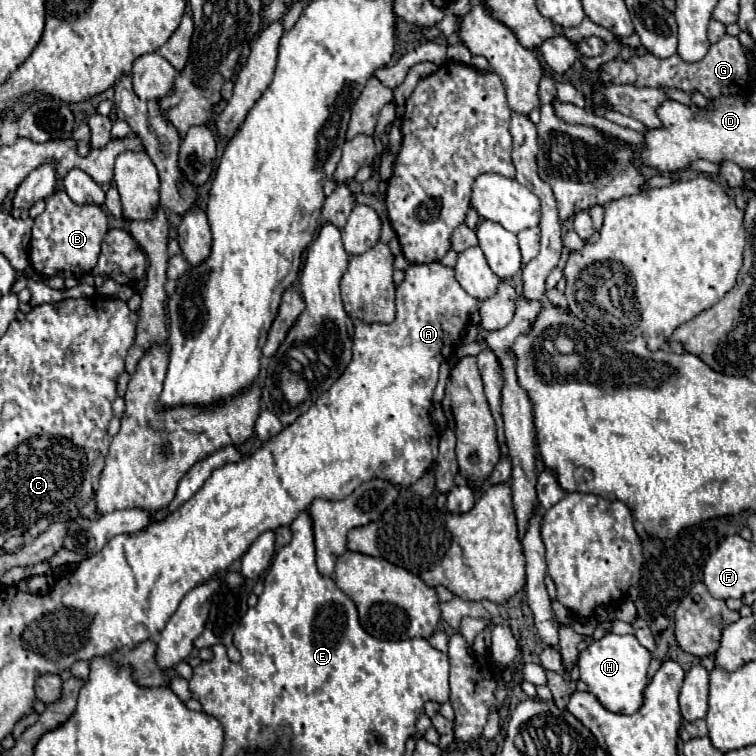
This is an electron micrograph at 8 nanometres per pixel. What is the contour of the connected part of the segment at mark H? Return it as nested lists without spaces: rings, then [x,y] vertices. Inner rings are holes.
[[[608,632],[604,638],[592,642],[586,650],[580,652],[580,680],[588,686],[588,692],[594,694],[606,710],[618,714],[634,714],[642,706],[642,690],[648,684],[646,670],[650,660],[650,652],[632,634],[618,636]]]

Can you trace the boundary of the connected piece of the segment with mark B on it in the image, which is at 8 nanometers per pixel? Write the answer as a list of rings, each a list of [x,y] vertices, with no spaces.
[[[56,190],[46,198],[46,210],[36,218],[29,244],[29,258],[35,272],[48,278],[75,277],[88,274],[98,262],[98,250],[104,234],[108,232],[108,218],[100,206],[78,206],[66,192]]]

